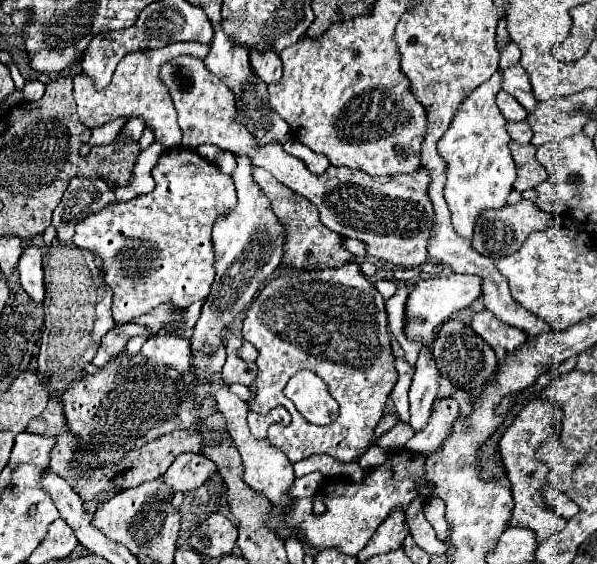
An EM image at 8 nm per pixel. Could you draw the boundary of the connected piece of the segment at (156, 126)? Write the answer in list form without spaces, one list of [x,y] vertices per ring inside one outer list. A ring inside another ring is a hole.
[[[176,42],[176,44],[168,44],[164,48],[158,50],[140,50],[140,52],[132,52],[126,54],[118,66],[116,72],[112,76],[112,82],[104,88],[104,90],[96,90],[94,84],[90,82],[88,76],[78,74],[74,76],[74,100],[78,104],[78,116],[80,120],[90,128],[100,128],[116,118],[142,118],[146,122],[148,128],[152,128],[154,132],[154,140],[160,142],[164,146],[164,150],[172,150],[176,146],[182,146],[180,138],[182,138],[182,130],[176,122],[176,108],[174,102],[168,94],[168,88],[160,82],[160,66],[164,66],[164,62],[170,62],[176,56],[188,54],[194,58],[204,60],[208,56],[210,44],[202,44],[202,42]]]

